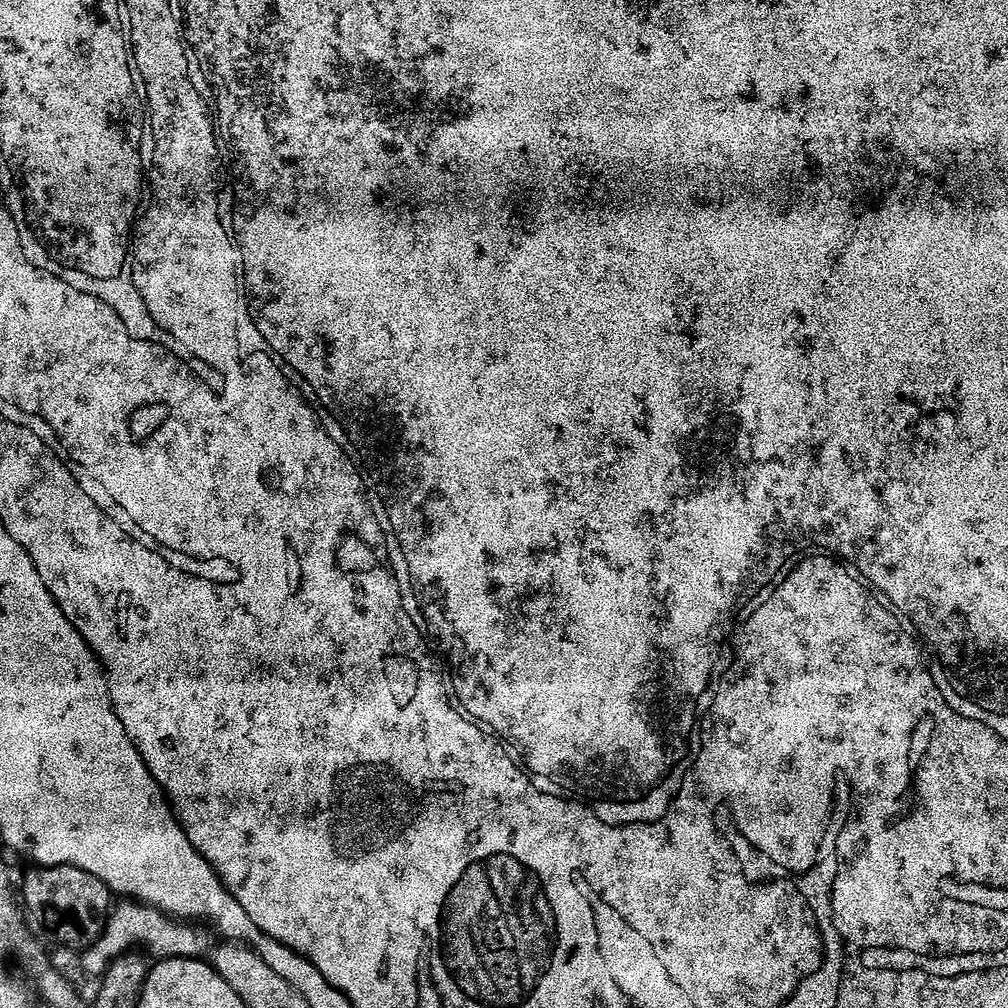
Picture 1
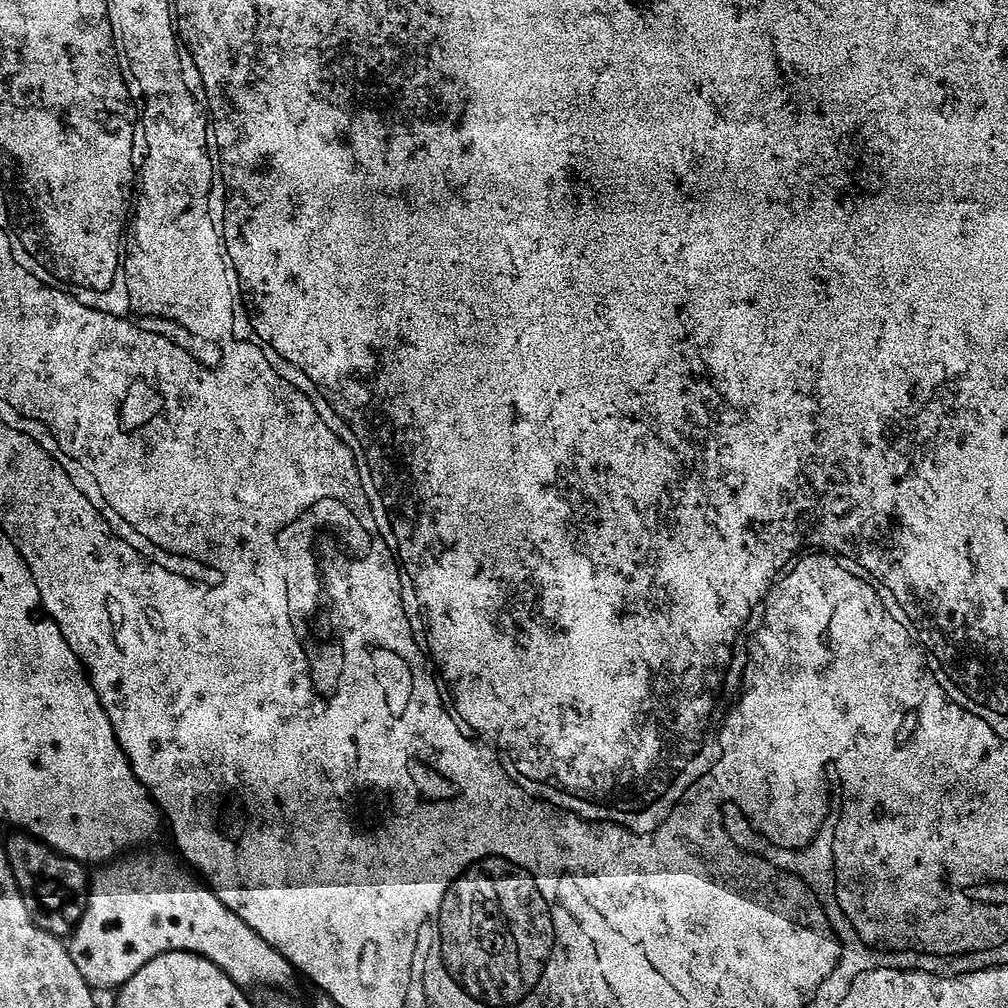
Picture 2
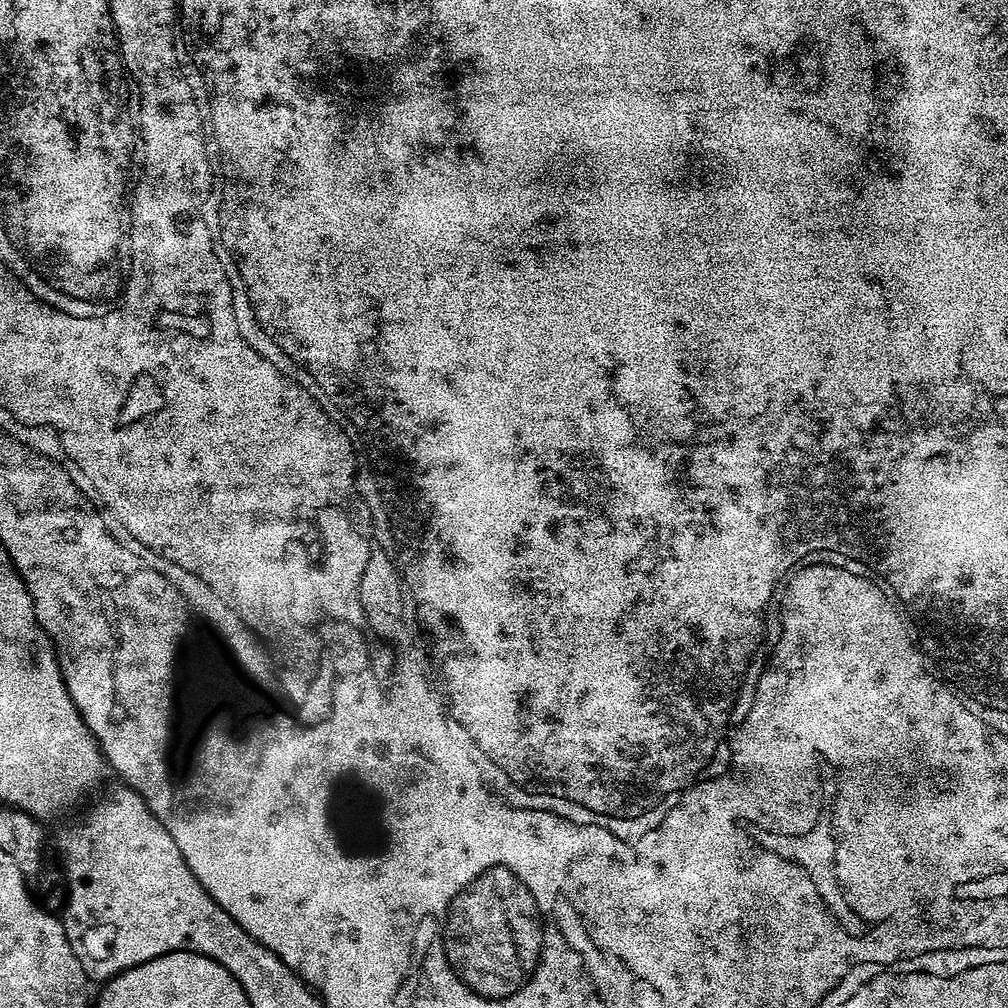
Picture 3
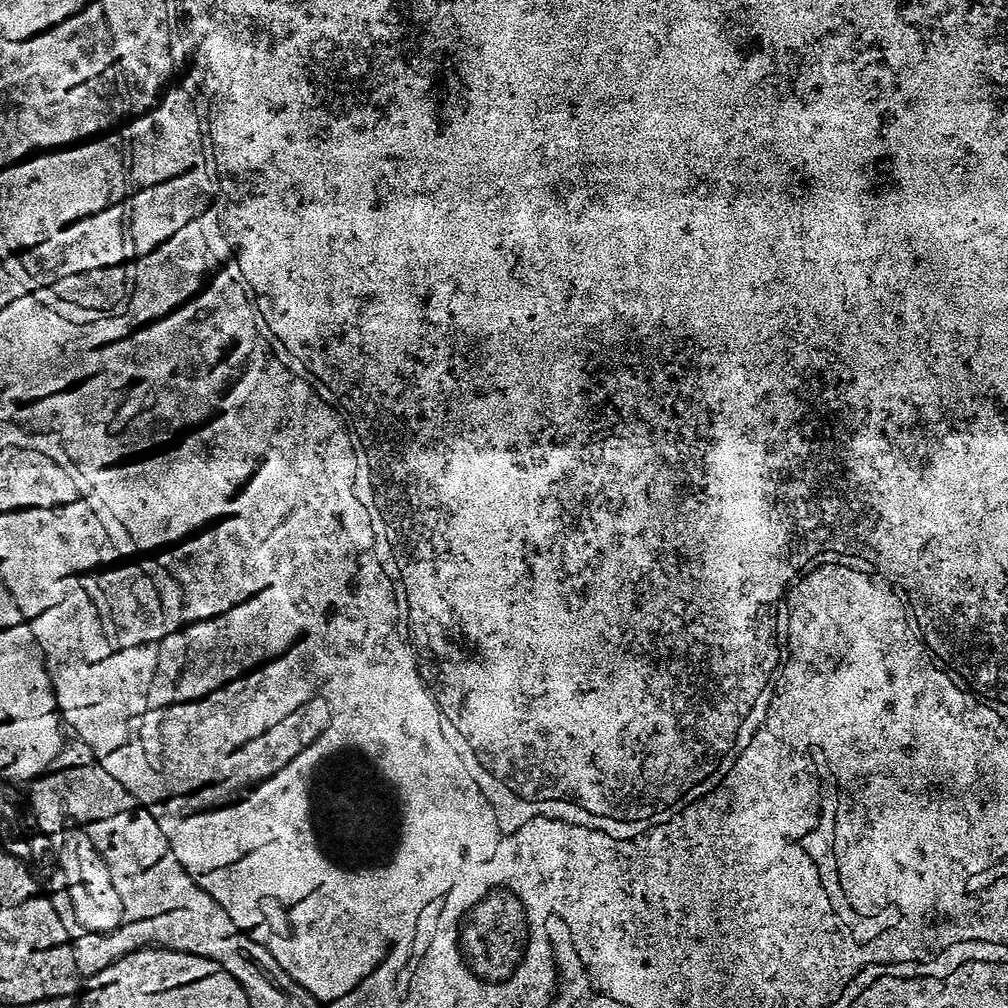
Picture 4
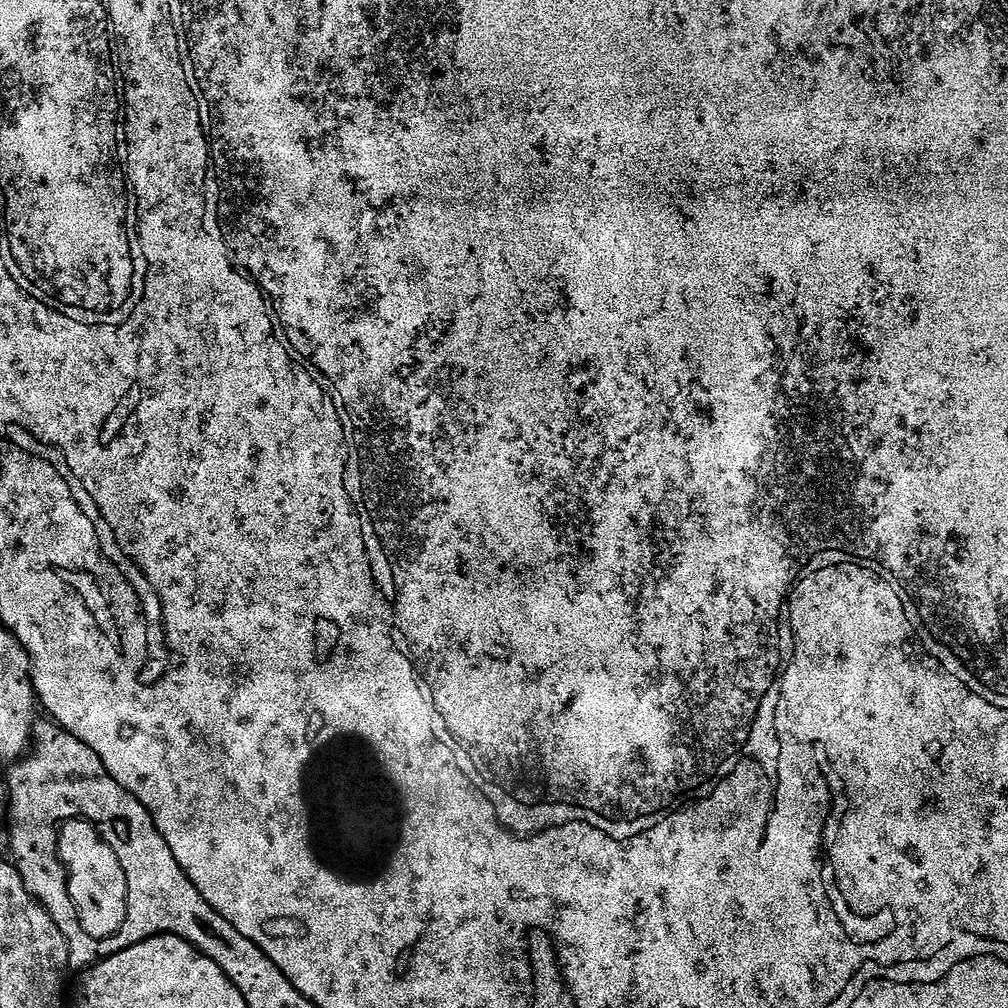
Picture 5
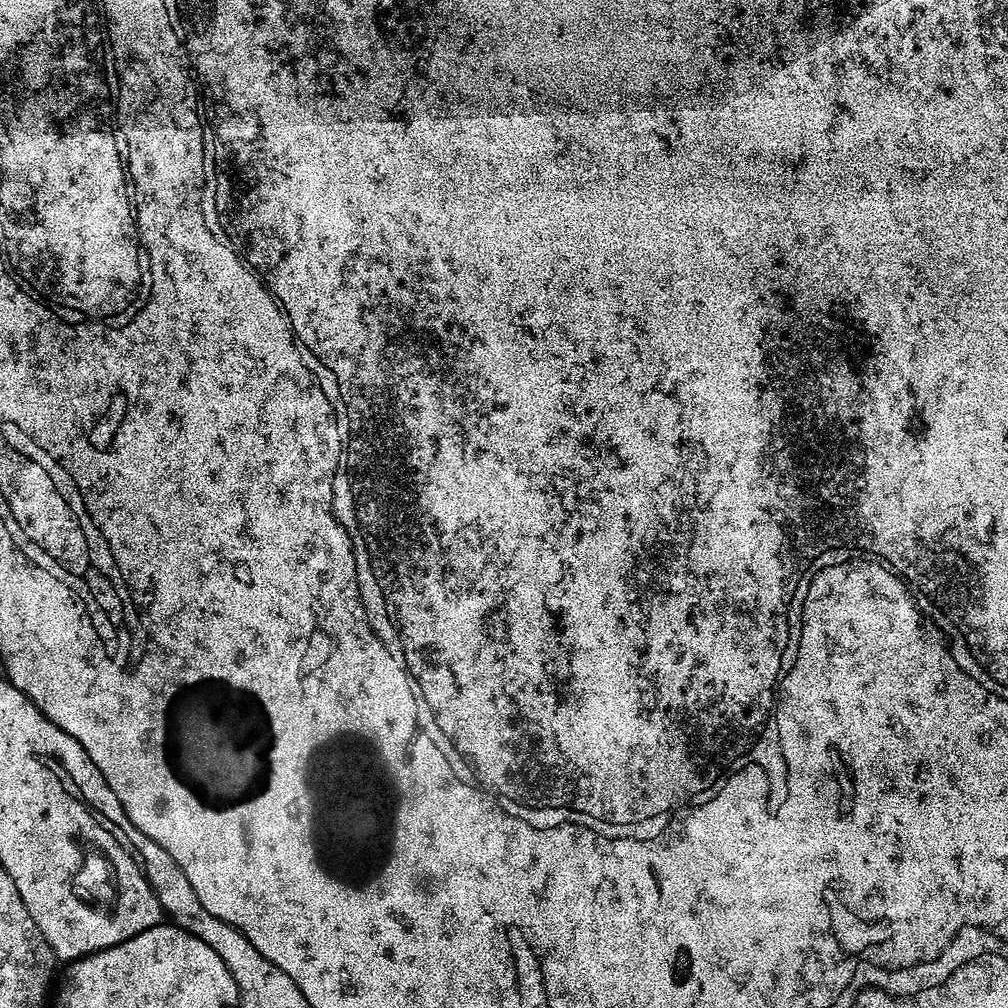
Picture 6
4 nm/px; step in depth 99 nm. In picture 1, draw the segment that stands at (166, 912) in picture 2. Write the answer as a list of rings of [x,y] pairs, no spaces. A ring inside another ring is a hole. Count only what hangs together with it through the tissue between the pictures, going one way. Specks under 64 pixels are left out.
[[[120,902],[113,907],[105,923],[103,935],[83,953],[84,968],[90,975],[96,976],[95,978],[103,977],[104,972],[117,958],[139,949],[136,948],[139,944],[145,948],[143,951],[149,957],[156,956],[152,958],[157,961],[200,958],[213,947],[211,935],[213,936],[213,933],[207,927],[181,922],[139,902]]]

